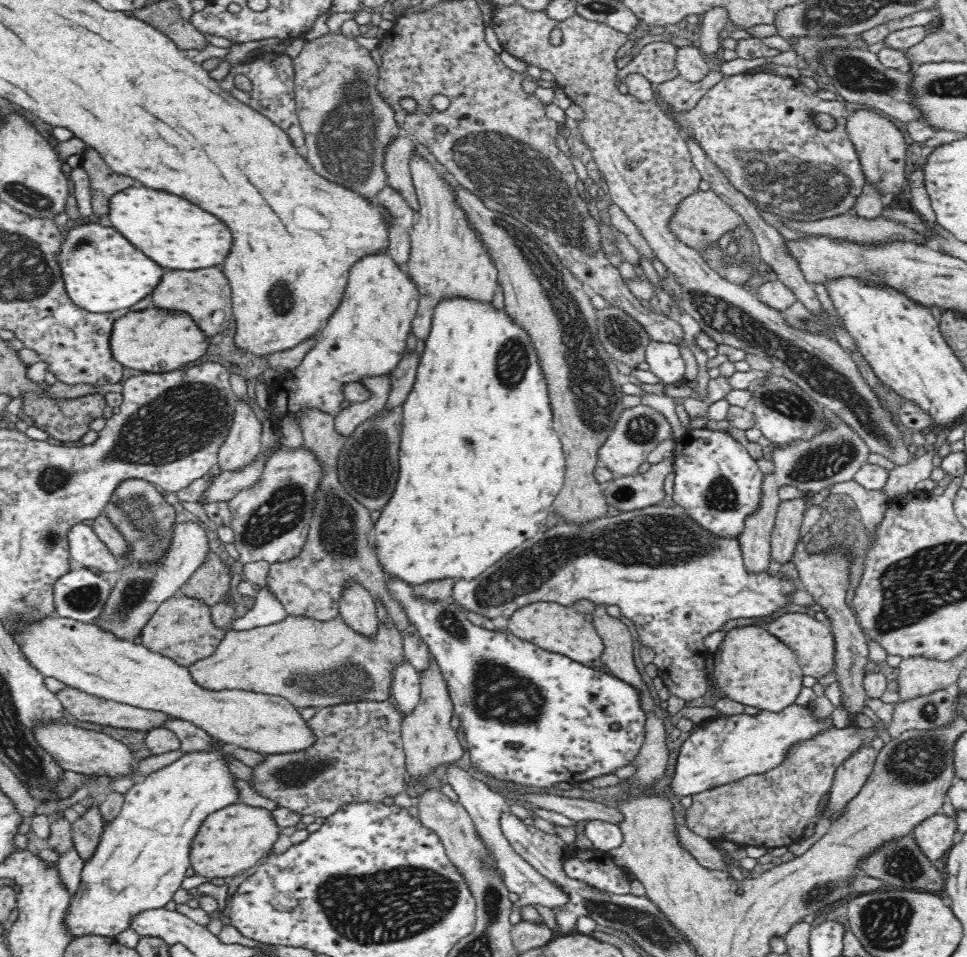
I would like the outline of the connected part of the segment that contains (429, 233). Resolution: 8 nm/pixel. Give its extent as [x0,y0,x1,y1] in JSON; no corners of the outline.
[404,150,499,342]

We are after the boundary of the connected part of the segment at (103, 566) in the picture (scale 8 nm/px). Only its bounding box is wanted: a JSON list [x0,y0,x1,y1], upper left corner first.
[69,524,121,572]

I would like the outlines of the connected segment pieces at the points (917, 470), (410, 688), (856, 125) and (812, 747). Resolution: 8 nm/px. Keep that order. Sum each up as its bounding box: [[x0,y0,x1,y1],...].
[[881,453,932,499],[392,658,421,714],[846,109,906,205],[686,726,879,849]]

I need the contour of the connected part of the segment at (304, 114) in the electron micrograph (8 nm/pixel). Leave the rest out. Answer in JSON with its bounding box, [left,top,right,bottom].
[292,32,402,198]

